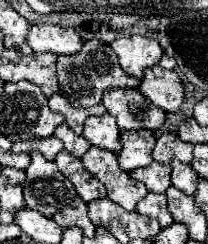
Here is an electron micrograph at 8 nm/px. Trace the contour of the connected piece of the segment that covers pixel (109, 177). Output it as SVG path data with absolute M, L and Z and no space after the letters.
M91 146L81 158L87 172L107 188L107 198L125 210L135 210L137 202L147 194L145 184L133 180L117 162L117 156L99 146Z

